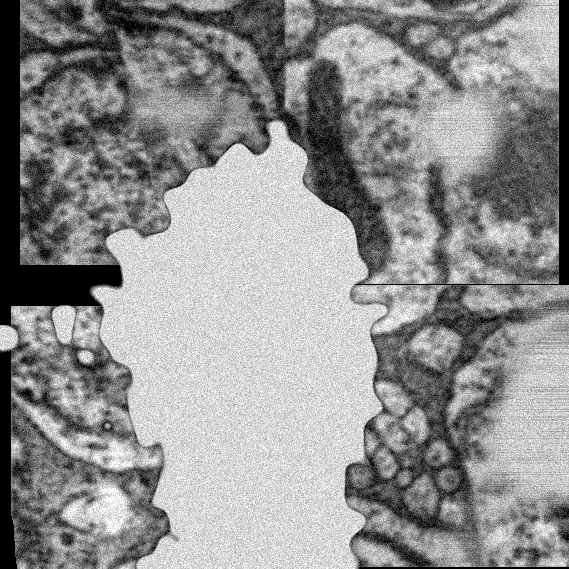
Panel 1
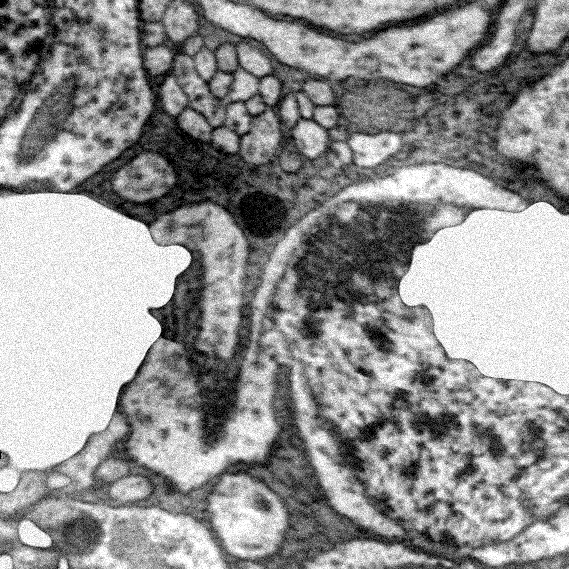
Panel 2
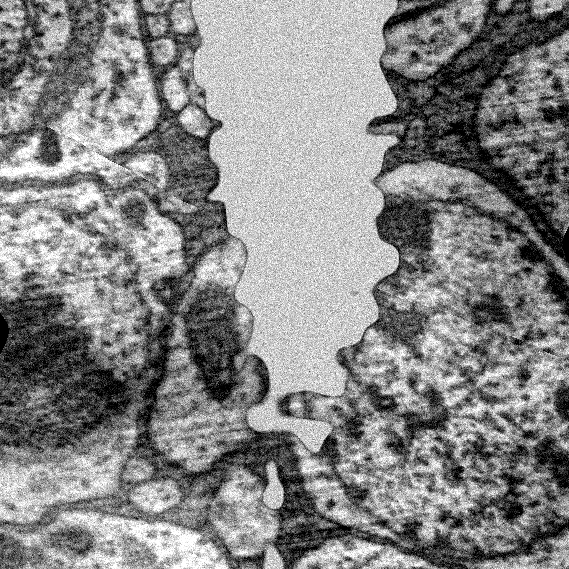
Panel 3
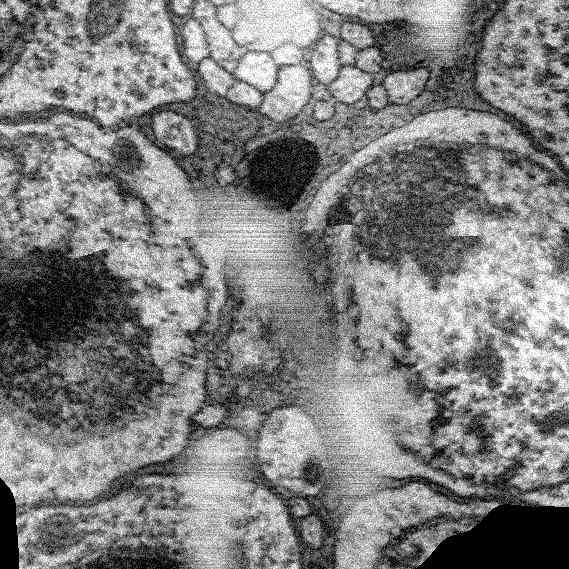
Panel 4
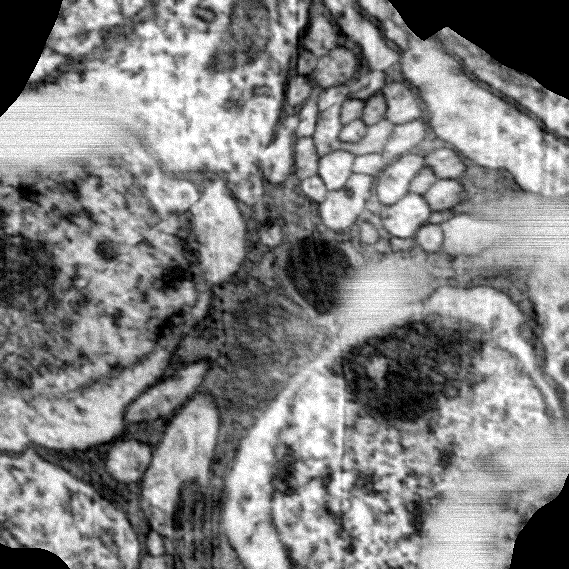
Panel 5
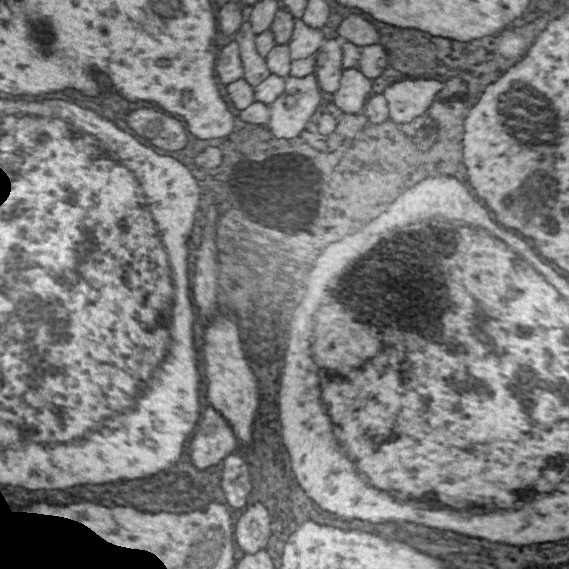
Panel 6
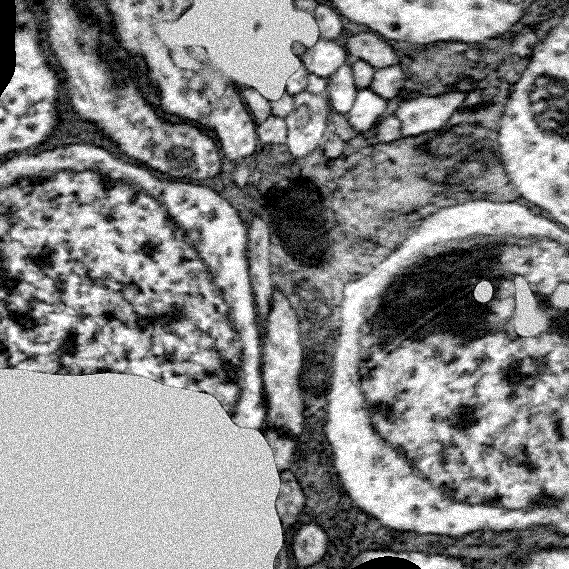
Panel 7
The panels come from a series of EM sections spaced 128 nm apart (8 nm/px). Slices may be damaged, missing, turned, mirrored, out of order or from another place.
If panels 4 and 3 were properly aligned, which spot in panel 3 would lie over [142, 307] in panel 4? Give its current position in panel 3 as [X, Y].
[100, 354]

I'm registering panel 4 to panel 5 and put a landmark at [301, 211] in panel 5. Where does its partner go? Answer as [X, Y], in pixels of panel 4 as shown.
[242, 122]

